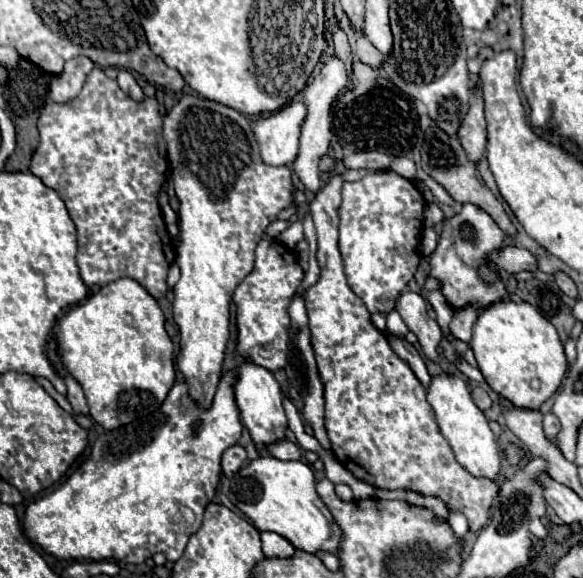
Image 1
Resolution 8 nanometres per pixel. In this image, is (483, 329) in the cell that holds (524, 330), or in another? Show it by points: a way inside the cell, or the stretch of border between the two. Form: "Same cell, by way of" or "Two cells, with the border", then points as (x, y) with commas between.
Same cell, by way of (484, 334)

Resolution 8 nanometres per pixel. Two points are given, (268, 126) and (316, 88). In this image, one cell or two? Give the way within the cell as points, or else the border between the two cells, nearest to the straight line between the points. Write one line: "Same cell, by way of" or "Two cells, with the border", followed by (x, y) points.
Two cells, with the border (292, 167), (299, 154), (301, 127), (308, 115), (307, 104), (300, 98)

